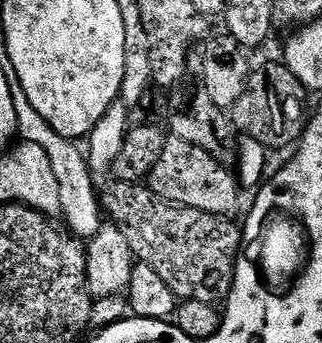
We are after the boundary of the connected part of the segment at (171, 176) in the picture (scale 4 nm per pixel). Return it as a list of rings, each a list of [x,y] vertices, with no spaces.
[[[167,137],[166,147],[160,160],[156,160],[156,168],[152,168],[148,185],[153,194],[158,194],[166,202],[175,202],[178,206],[223,216],[234,216],[238,210],[240,183],[237,177],[227,167],[220,165],[204,148],[198,148],[188,140]]]

